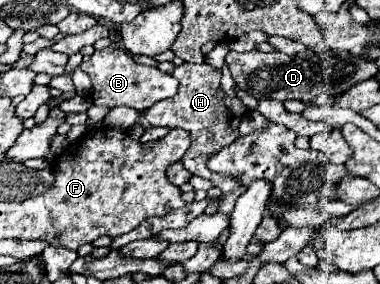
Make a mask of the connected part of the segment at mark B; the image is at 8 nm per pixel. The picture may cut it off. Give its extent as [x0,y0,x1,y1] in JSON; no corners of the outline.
[79,47,177,109]

